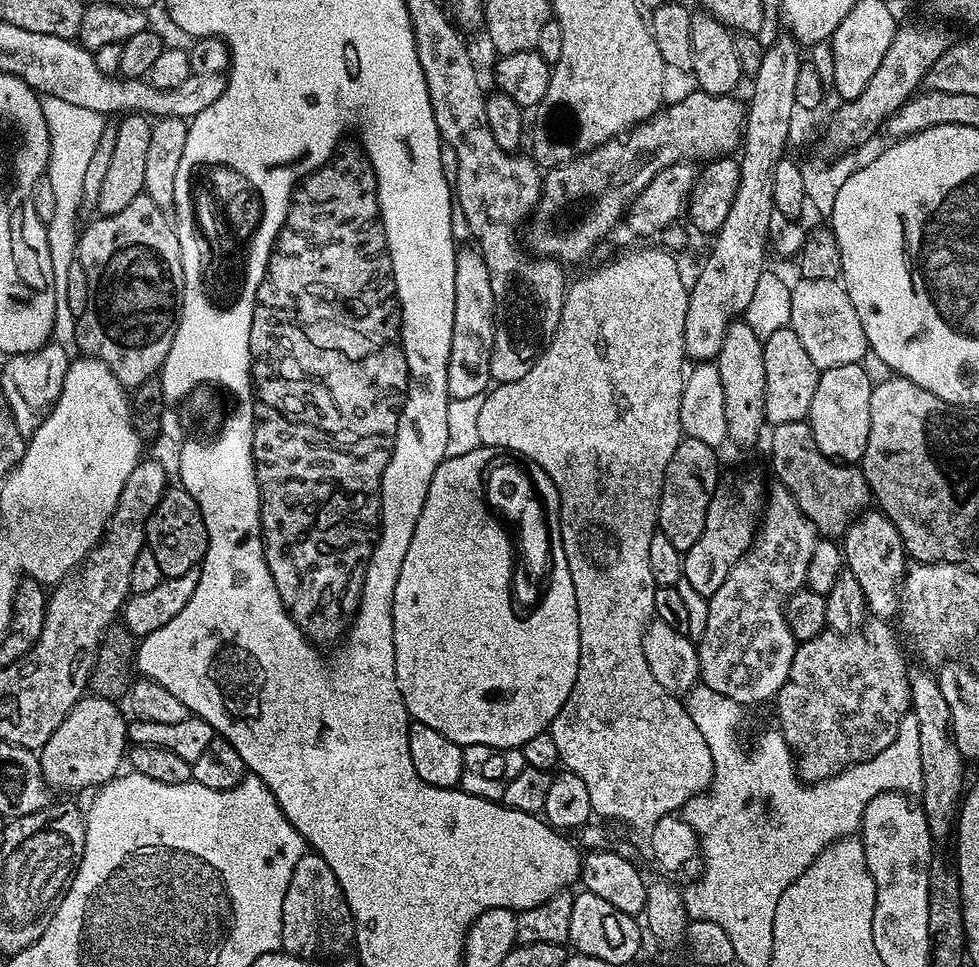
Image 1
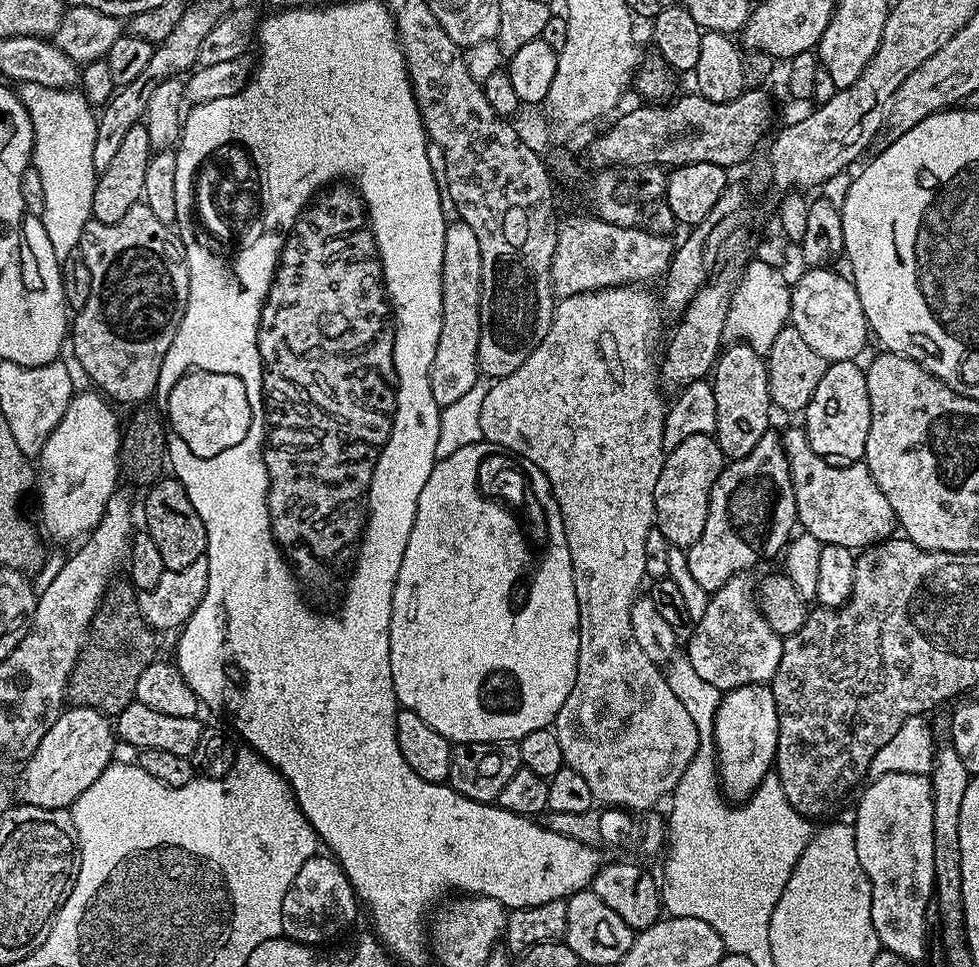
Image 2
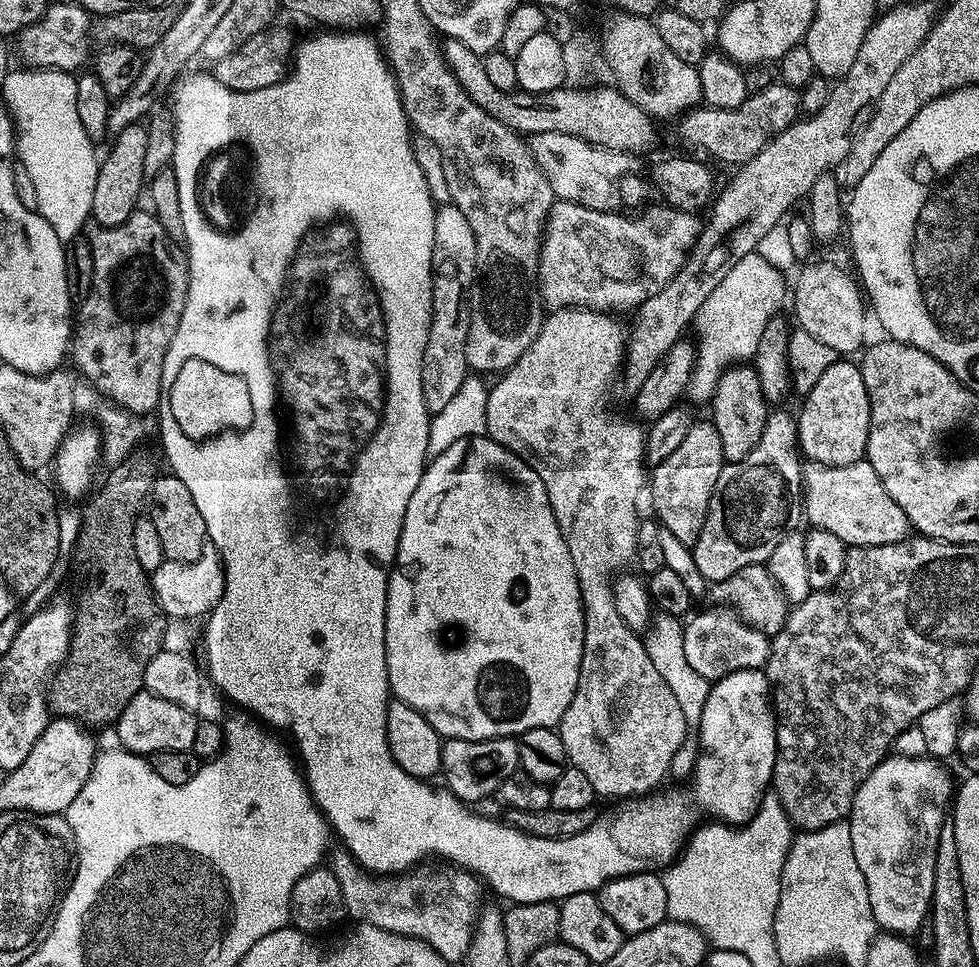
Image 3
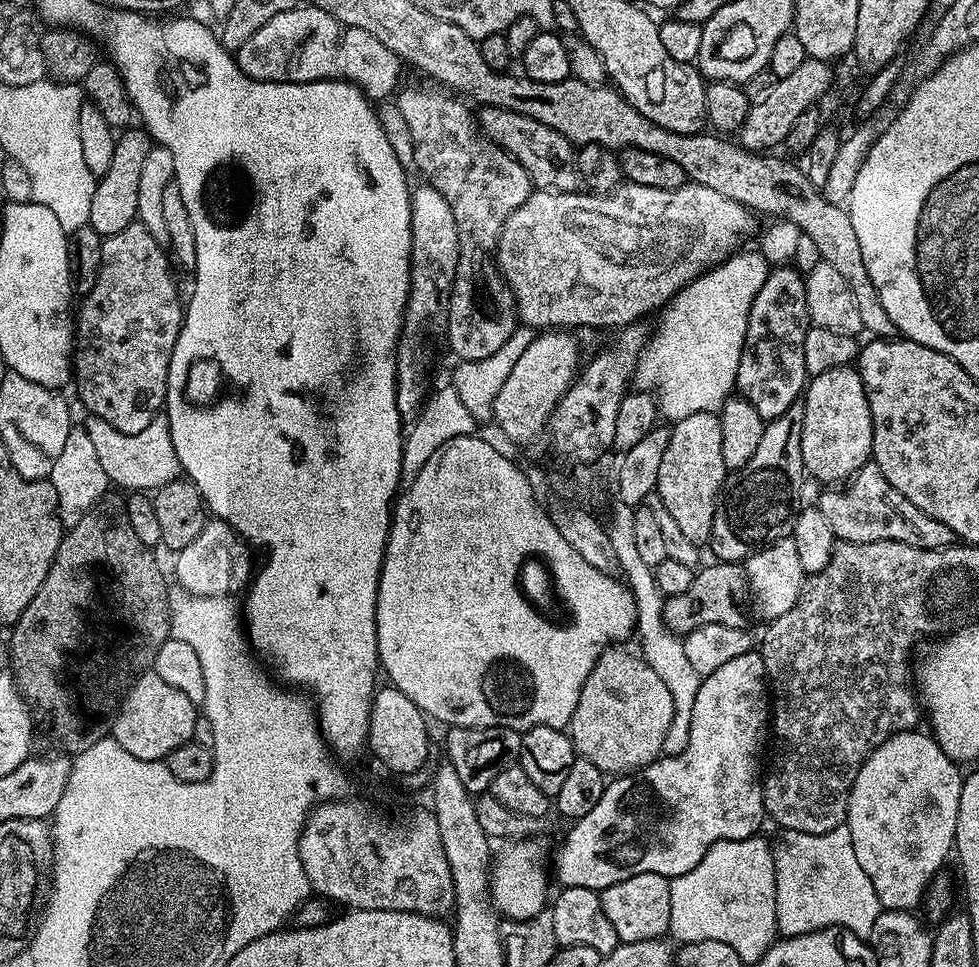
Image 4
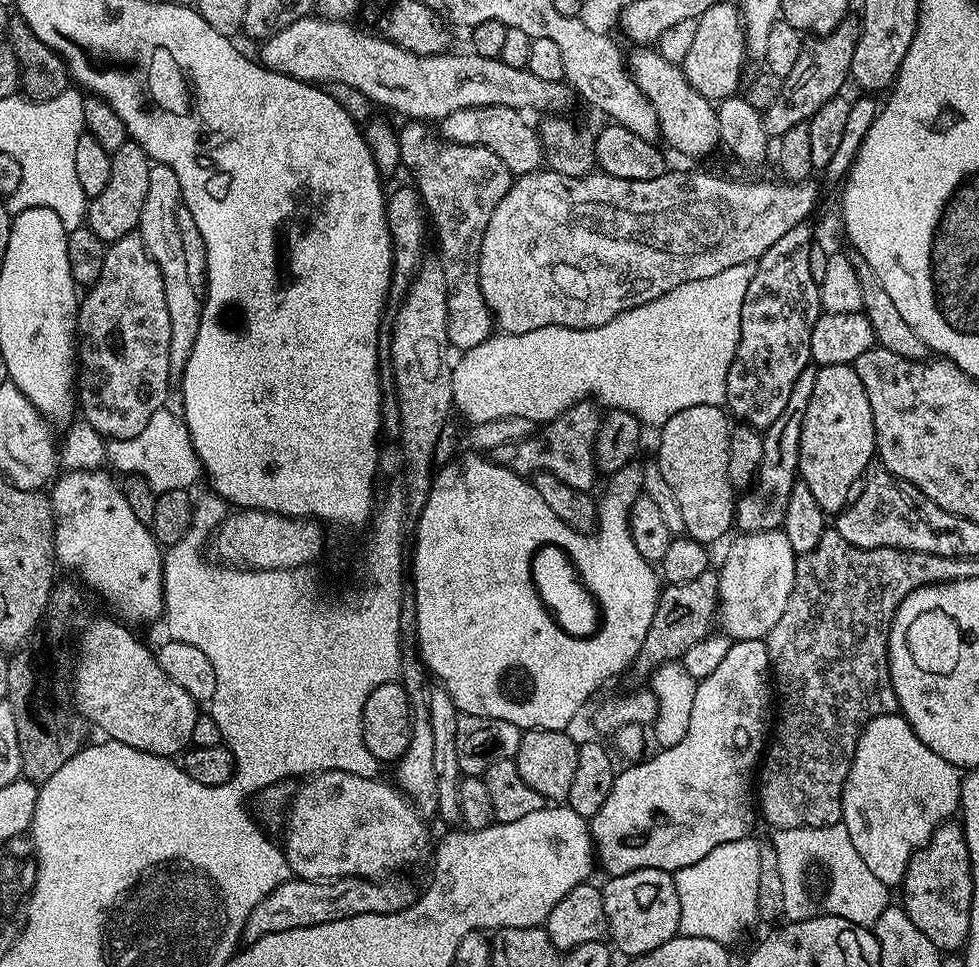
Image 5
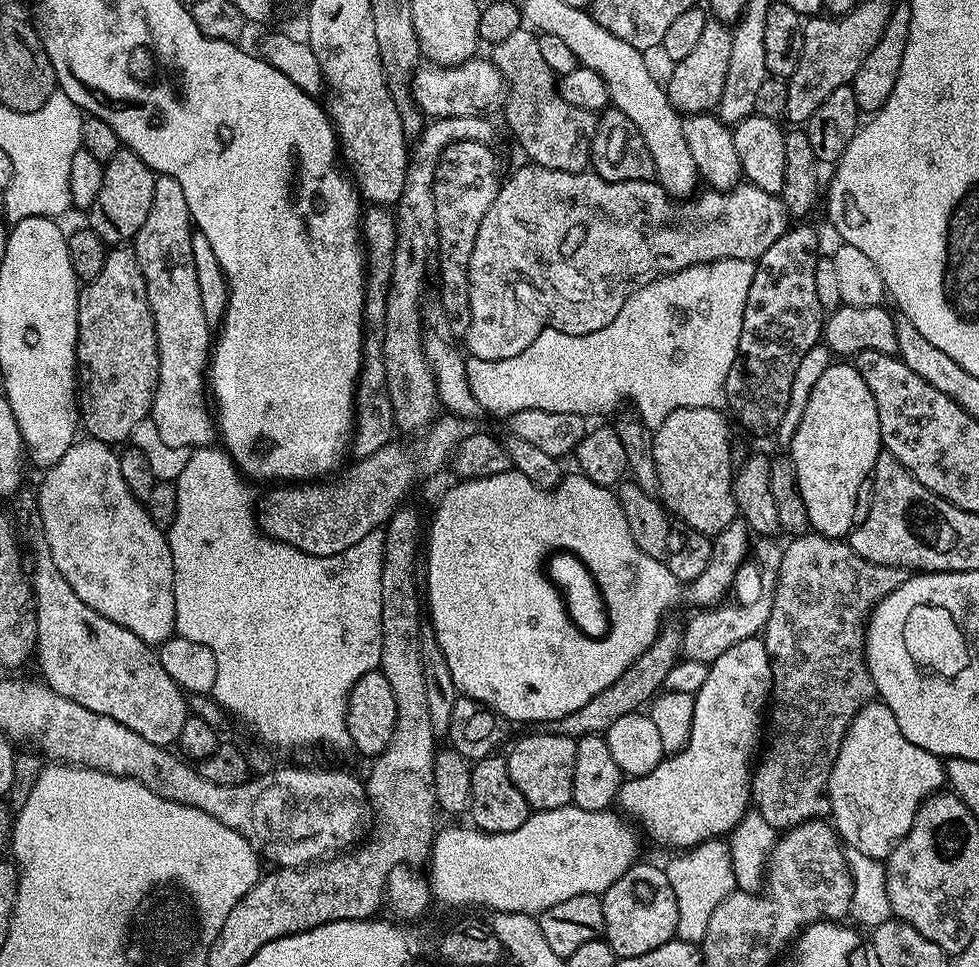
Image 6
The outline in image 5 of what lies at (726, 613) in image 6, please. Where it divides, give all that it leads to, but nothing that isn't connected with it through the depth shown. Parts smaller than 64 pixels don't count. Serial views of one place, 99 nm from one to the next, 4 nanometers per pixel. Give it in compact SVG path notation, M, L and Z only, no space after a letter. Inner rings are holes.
M782 530L748 532L737 537L724 556L724 565L718 568L718 628L720 624L719 631L732 642L764 640L768 632L774 630L774 622L782 618L782 610L786 610L794 586L798 554Z

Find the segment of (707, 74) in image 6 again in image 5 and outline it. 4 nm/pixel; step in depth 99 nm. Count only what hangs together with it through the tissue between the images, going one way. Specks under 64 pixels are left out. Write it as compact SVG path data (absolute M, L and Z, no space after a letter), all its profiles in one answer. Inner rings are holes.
M717 2L696 21L698 31L694 43L683 62L684 76L698 94L707 100L719 102L728 96L737 95L740 71L746 65L744 50L744 26L739 7L735 3Z

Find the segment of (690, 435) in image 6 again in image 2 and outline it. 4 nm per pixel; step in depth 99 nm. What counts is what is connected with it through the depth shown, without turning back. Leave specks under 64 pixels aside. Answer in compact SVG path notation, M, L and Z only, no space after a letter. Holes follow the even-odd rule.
M706 433L693 434L690 438L683 439L665 455L662 474L658 474L658 486L654 486L654 524L662 530L671 547L687 550L702 538L702 530L706 530L710 490L725 463L715 435Z

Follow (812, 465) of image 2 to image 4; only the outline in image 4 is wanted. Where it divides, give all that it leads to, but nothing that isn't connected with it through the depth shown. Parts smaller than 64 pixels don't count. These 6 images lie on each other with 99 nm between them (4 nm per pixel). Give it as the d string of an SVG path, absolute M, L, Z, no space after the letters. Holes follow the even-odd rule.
M875 462L861 466L847 485L848 493L840 490L824 490L818 500L818 507L830 522L837 541L845 540L855 544L866 542L906 542L919 548L950 548L954 537L950 526L938 522L930 514L918 510L906 494L898 494L882 474Z

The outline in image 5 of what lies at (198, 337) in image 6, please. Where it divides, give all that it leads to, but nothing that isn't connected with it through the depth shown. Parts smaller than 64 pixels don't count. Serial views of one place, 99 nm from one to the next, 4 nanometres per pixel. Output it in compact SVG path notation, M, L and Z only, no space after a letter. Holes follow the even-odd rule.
M152 164L150 186L143 203L142 218L138 234L146 250L158 262L162 270L162 286L166 290L166 314L170 316L170 372L169 377L184 375L184 367L190 358L194 338L198 338L202 296L197 285L190 282L190 273L186 271L186 250L182 250L182 234L178 230L178 210L182 206L178 174L165 164Z

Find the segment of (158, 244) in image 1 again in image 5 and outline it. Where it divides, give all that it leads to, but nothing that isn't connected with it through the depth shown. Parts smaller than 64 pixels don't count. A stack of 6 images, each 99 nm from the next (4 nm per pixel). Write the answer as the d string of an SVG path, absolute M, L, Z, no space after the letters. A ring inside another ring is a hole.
M139 234L123 236L120 240L113 240L108 244L106 262L102 266L102 274L98 282L94 282L83 293L78 304L76 318L76 334L78 337L78 408L82 418L90 424L103 438L109 441L120 439L134 439L146 428L151 415L163 409L168 396L168 383L170 383L170 316L166 314L166 290L162 286L162 270L158 270L158 262L146 250Z

